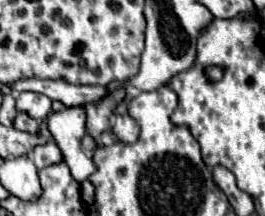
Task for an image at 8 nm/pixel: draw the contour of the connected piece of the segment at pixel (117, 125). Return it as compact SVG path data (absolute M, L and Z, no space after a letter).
M124 112L116 114L112 132L120 142L126 142L126 144L134 144L138 140L138 136L140 136L140 128L138 128L136 120L132 120L132 116L128 116Z

